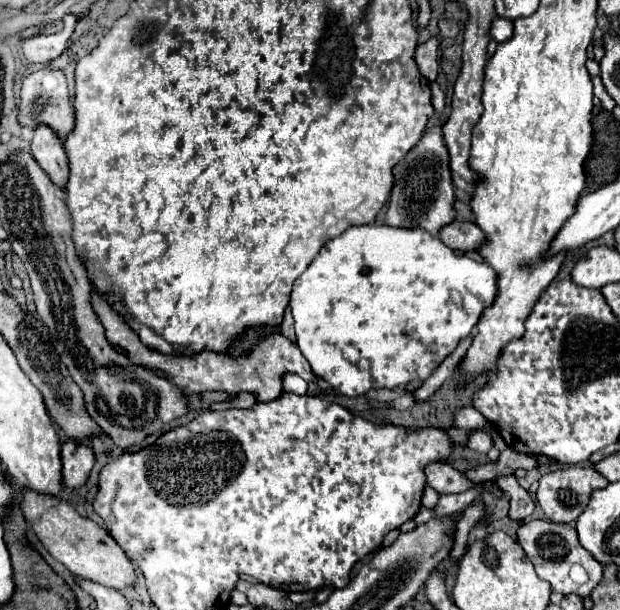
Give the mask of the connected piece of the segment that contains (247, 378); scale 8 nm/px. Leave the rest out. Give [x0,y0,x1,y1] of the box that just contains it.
[94,291,314,401]

